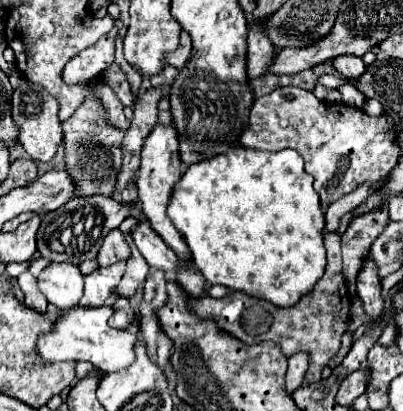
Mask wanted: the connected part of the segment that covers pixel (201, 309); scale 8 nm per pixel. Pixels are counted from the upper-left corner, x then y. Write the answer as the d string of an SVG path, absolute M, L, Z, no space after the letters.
M337 233L325 235L327 243L327 269L325 275L315 283L315 289L301 299L295 307L273 307L261 299L249 299L239 291L229 291L225 299L201 297L201 301L191 301L189 311L201 319L213 319L221 331L235 337L245 345L255 345L261 341L275 341L285 357L291 357L299 351L305 351L309 357L309 369L305 373L303 385L321 381L321 371L327 367L329 359L341 347L341 335L347 331L349 319L349 293L345 287L345 279L341 275L341 239Z

